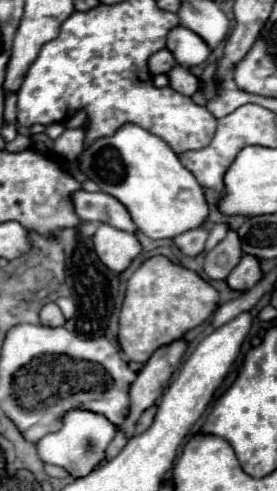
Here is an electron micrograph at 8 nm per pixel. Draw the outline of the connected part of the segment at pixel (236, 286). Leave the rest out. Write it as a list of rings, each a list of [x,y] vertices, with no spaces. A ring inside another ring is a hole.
[[[243,256],[241,262],[233,268],[233,272],[227,276],[227,286],[233,292],[249,292],[259,280],[261,280],[261,268],[259,268],[259,260],[255,260],[255,256]]]

